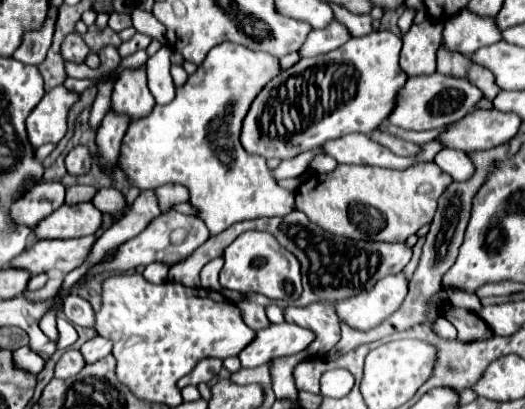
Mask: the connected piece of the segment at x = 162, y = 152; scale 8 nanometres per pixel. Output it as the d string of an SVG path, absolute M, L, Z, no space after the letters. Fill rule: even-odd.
M221 43L221 45L213 47L213 49L209 51L209 55L205 57L205 61L197 67L197 71L195 71L193 75L189 75L187 83L177 89L177 95L175 95L175 99L173 99L171 103L167 103L167 105L155 105L147 119L137 119L137 121L129 123L129 129L127 129L127 133L125 133L125 137L123 137L123 143L121 143L121 159L119 159L119 167L121 167L123 173L127 175L127 181L129 181L133 187L137 187L139 191L157 189L157 187L161 187L161 185L165 185L165 183L177 183L177 185L187 187L187 191L189 191L189 195L191 195L189 201L191 201L191 205L195 205L195 207L199 209L199 215L197 215L197 217L205 221L205 225L207 225L209 231L211 231L211 237L217 235L217 233L221 233L221 231L225 231L229 225L233 225L233 223L237 223L237 221L243 221L243 219L289 215L290 212L296 209L295 192L279 187L279 185L275 183L271 171L269 171L267 165L265 165L265 159L263 159L263 157L253 157L253 155L249 155L249 153L241 147L241 139L239 139L239 137L241 137L241 121L245 119L245 115L247 115L247 111L249 111L253 99L255 99L255 97L259 95L259 91L261 91L273 77L277 77L279 73L281 73L279 59L273 57L273 55L265 55L263 51L249 51L249 47L241 47L241 45L237 45L237 43Z

